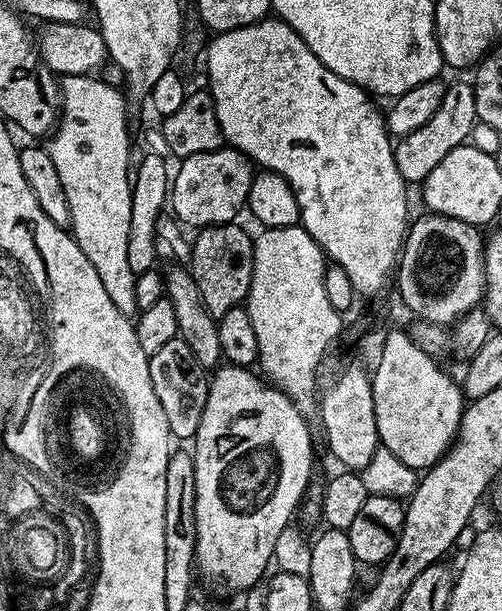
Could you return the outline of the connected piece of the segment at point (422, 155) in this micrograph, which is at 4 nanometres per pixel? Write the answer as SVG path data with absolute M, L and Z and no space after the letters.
M449 83L444 90L442 106L434 110L434 118L430 118L426 126L418 126L414 134L406 134L395 141L394 162L398 166L398 174L402 174L409 185L419 185L430 174L430 170L434 170L434 166L438 166L438 162L442 162L442 158L450 154L450 150L469 143L468 135L477 124L475 87L471 83Z

